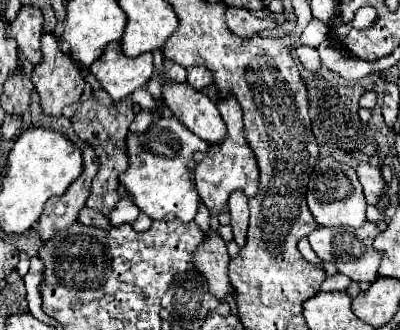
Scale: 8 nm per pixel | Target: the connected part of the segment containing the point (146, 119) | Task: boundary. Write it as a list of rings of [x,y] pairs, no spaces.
[[[140,111],[140,113],[136,113],[134,121],[130,123],[130,131],[132,131],[132,133],[140,133],[140,131],[148,129],[148,125],[150,125],[152,121],[154,121],[154,115],[150,115],[148,111]]]

